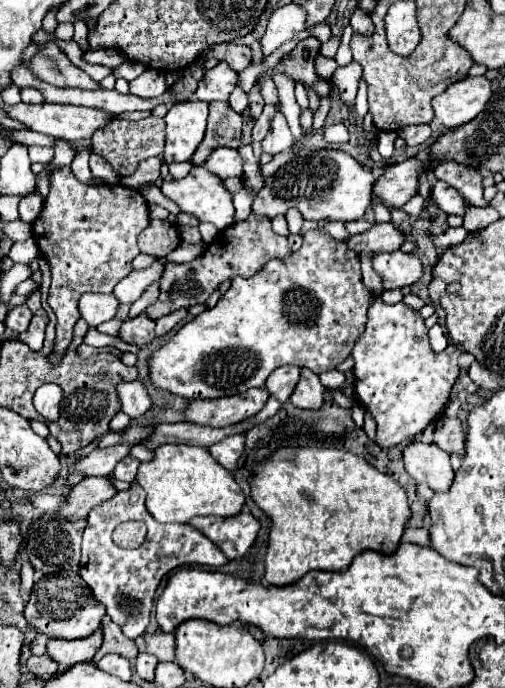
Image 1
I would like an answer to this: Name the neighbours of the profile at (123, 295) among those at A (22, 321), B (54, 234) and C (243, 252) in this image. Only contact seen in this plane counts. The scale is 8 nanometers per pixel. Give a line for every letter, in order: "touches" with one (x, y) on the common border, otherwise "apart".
A: apart
B: touches (120, 280)
C: touches (162, 272)

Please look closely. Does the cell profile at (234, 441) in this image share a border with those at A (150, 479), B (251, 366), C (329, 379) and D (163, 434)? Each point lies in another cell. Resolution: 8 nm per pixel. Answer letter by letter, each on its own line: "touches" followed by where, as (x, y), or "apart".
A: touches (218, 462)
B: apart
C: apart
D: touches (224, 438)

